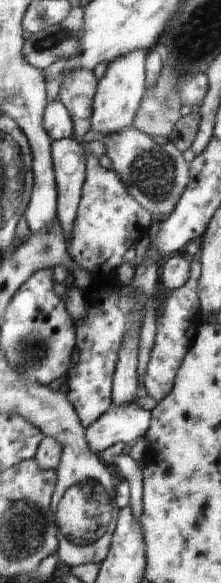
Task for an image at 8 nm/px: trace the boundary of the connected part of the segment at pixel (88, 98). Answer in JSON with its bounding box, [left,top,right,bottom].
[57,70,98,138]

